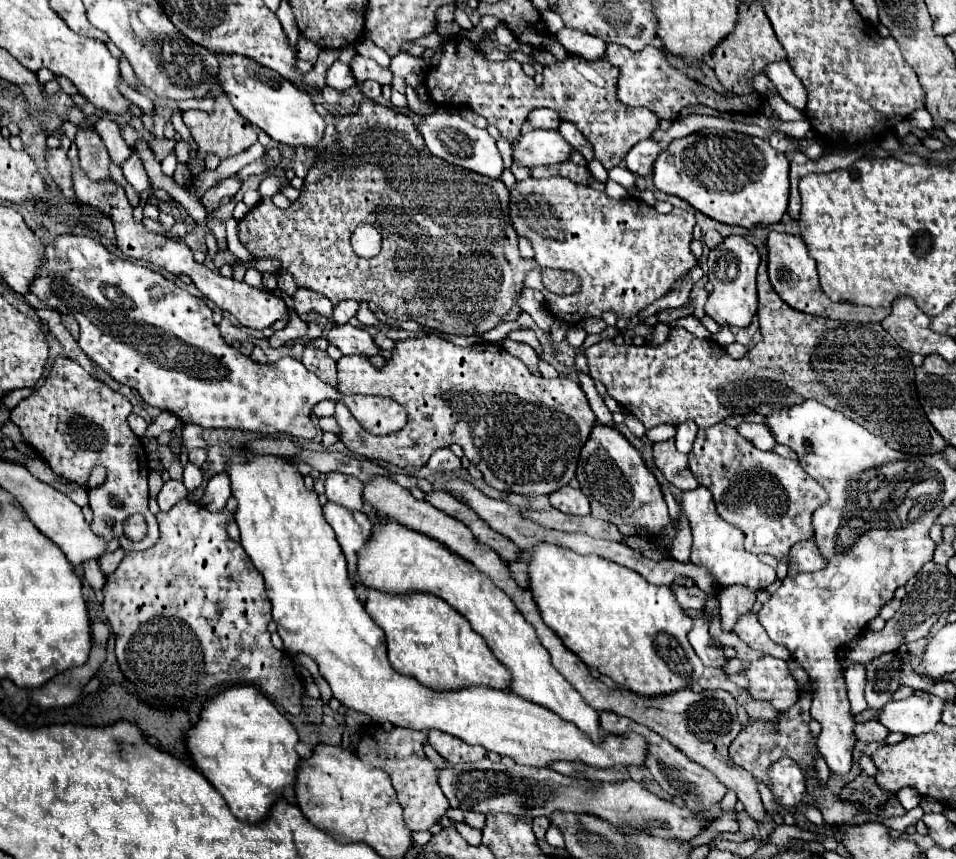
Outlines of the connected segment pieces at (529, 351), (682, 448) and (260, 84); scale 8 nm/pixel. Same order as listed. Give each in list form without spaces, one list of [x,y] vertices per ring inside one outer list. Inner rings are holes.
[[[507,338],[503,342],[503,348],[505,348],[505,350],[507,350],[511,355],[522,360],[533,374],[540,374],[538,366],[539,357],[531,346]]]
[[[687,420],[683,424],[677,426],[677,436],[675,436],[675,442],[677,442],[677,450],[679,452],[689,452],[693,442],[695,442],[695,436],[697,436],[697,424],[693,420]]]
[[[217,54],[217,60],[219,60],[217,80],[221,84],[221,90],[245,120],[265,130],[279,144],[287,144],[293,148],[297,146],[311,148],[319,144],[325,132],[325,122],[315,112],[311,96],[307,92],[301,92],[295,84],[281,78],[271,68],[265,68],[241,54]]]

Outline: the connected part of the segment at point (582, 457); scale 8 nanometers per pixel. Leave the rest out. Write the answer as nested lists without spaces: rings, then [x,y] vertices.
[[[603,424],[593,426],[579,454],[577,480],[581,492],[591,502],[591,516],[615,524],[625,536],[655,538],[671,520],[659,482],[647,470],[639,450],[615,428]]]

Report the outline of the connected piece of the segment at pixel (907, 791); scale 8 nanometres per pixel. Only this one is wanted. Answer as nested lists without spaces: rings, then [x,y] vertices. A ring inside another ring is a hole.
[[[901,788],[897,792],[897,798],[899,798],[899,802],[903,804],[905,810],[911,810],[911,808],[919,806],[919,802],[921,802],[921,794],[915,788]]]

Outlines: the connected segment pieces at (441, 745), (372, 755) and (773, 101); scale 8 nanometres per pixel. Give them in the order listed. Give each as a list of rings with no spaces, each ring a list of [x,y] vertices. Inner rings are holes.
[[[429,730],[429,740],[427,742],[451,764],[477,762],[487,754],[487,750],[483,746],[469,746],[469,744],[441,732],[441,730]]]
[[[371,724],[361,730],[361,740],[355,748],[355,754],[365,764],[383,768],[391,776],[393,788],[403,806],[405,826],[409,830],[429,830],[449,810],[449,802],[439,786],[439,770],[423,752],[425,740],[427,732],[417,732],[409,728],[393,728],[387,732],[381,726]]]
[[[778,93],[771,95],[768,98],[769,103],[773,111],[783,121],[797,121],[806,119],[805,113],[796,108],[793,108],[790,104],[785,102]]]

